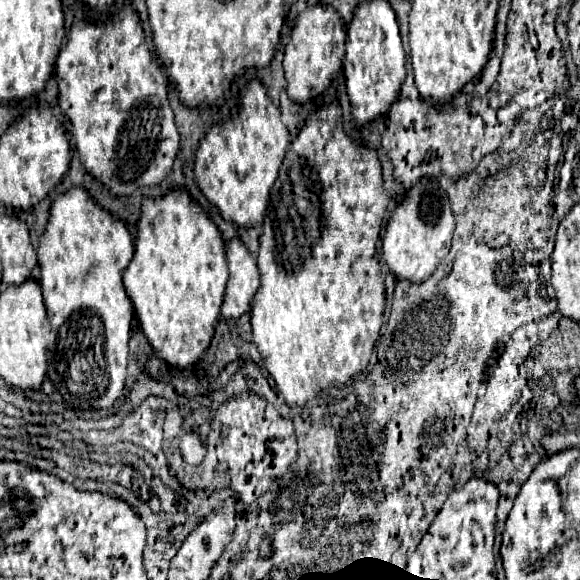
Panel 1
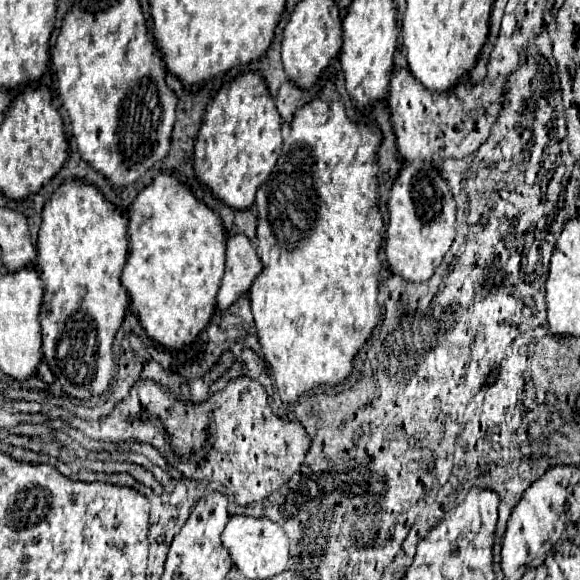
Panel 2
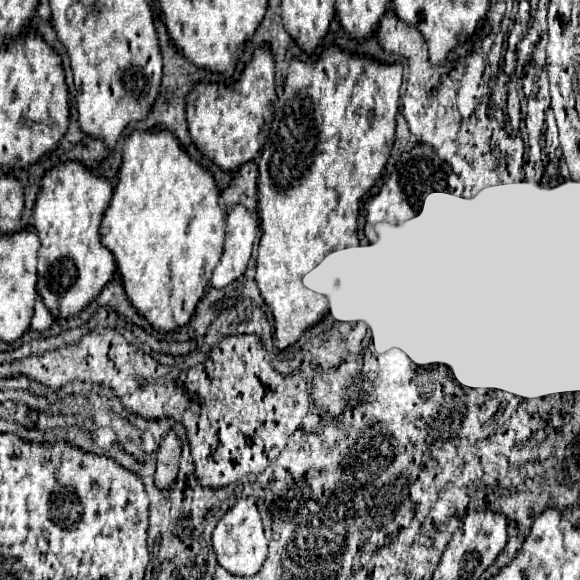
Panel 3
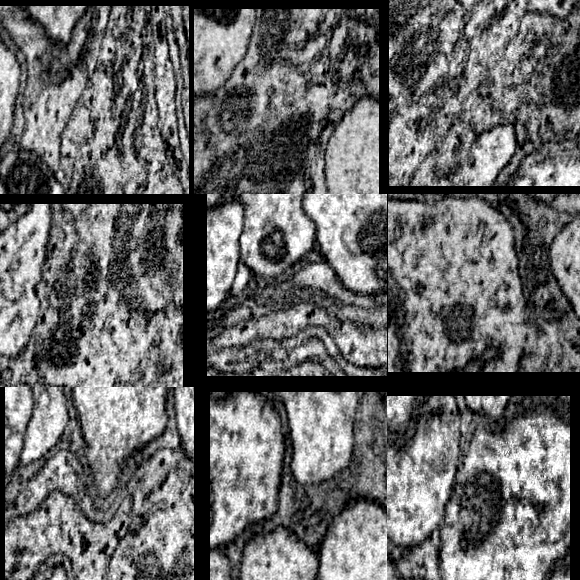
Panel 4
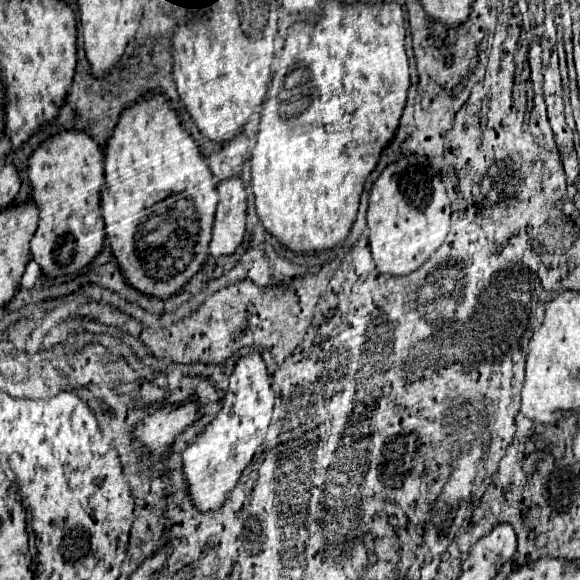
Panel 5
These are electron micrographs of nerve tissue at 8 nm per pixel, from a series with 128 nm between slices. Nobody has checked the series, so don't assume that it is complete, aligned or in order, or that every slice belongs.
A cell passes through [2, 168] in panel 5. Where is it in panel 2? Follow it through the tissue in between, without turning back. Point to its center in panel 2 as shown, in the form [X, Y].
[11, 229]

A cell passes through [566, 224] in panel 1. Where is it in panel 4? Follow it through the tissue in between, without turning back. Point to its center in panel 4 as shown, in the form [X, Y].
[369, 160]

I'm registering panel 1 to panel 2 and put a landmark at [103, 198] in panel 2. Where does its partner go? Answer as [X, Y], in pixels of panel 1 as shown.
[103, 198]

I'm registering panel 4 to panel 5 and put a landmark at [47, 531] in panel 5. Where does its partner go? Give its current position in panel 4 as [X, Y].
[434, 323]

